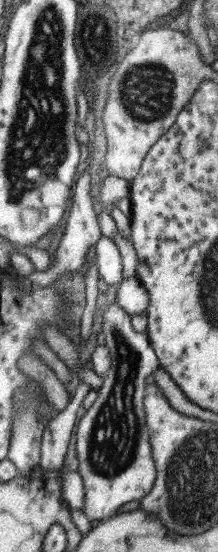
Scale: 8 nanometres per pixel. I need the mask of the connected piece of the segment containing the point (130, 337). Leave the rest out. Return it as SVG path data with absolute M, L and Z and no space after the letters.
M115 300L103 310L100 332L110 354L110 367L101 378L93 404L75 424L77 472L83 485L82 512L89 521L104 520L123 504L142 499L156 475L142 400L146 385L143 380L159 364L147 336L135 331L129 320Z

